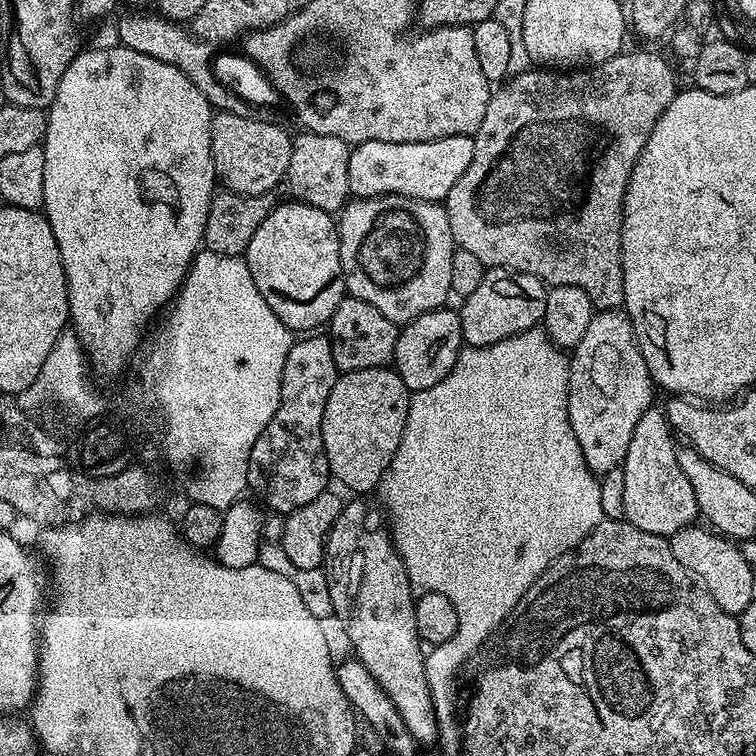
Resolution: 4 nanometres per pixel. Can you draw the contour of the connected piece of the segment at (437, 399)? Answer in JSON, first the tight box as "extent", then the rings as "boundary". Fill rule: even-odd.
{"extent":[378,327,604,752],"boundary":[[[539,327],[526,330],[522,334],[514,334],[490,346],[461,348],[458,362],[450,370],[450,374],[446,374],[446,378],[438,382],[438,386],[430,386],[430,390],[411,393],[408,401],[406,430],[402,430],[402,442],[398,442],[398,450],[378,485],[381,500],[379,503],[386,509],[386,516],[390,521],[392,543],[396,545],[400,557],[404,560],[413,589],[421,593],[446,594],[446,598],[454,602],[454,610],[458,610],[458,630],[454,630],[454,638],[450,638],[450,642],[435,645],[427,653],[424,662],[428,685],[432,691],[432,704],[436,708],[438,740],[441,745],[444,743],[444,748],[448,752],[454,751],[456,747],[457,751],[462,744],[458,716],[457,713],[456,716],[452,713],[452,687],[456,684],[456,675],[459,672],[461,675],[468,661],[492,639],[505,618],[514,610],[514,606],[518,606],[522,594],[526,594],[526,590],[534,586],[536,579],[562,554],[566,554],[571,548],[578,547],[604,519],[602,494],[597,477],[588,471],[582,454],[582,446],[578,446],[574,438],[574,430],[570,426],[568,417],[569,363],[569,357],[557,348],[552,343],[552,339],[548,337],[547,332]]]}

